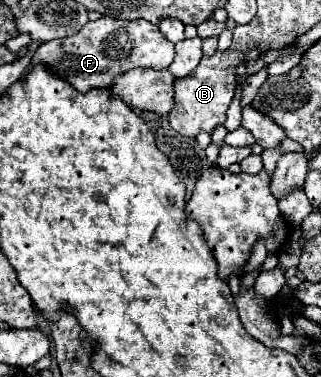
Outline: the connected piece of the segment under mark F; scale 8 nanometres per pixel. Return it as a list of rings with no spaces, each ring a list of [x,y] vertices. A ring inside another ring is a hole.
[[[101,16],[95,22],[87,22],[77,34],[69,38],[59,38],[41,44],[31,58],[31,66],[25,68],[21,80],[27,78],[33,66],[43,64],[55,76],[69,82],[79,92],[89,92],[93,88],[109,88],[113,78],[131,68],[153,68],[165,70],[175,58],[175,46],[161,34],[159,26],[153,26],[145,20],[125,22],[109,16]]]

